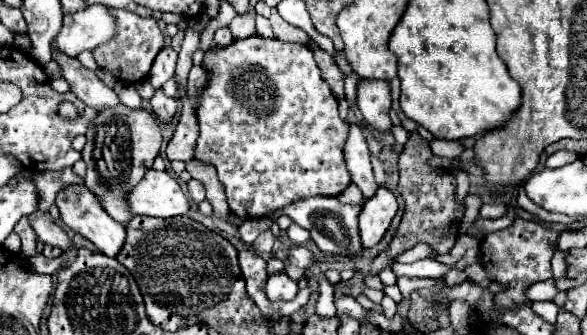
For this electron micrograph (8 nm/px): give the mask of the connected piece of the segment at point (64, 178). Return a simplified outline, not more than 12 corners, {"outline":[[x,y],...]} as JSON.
{"outline":[[72,168],[36,172],[40,212],[48,212],[62,186],[82,184]]}

